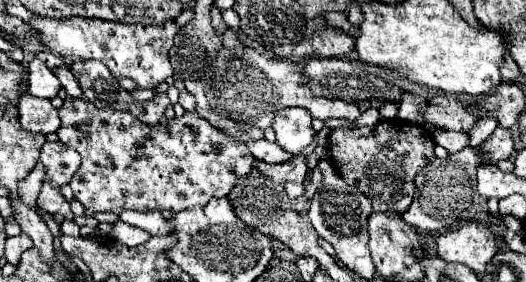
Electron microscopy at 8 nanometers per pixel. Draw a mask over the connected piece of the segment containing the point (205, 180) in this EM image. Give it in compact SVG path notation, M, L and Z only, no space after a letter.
M66 97L58 115L62 121L58 129L60 141L82 155L82 167L74 173L70 187L74 191L74 199L80 201L84 209L114 213L122 213L126 209L158 209L166 219L172 219L178 211L194 205L206 205L214 197L226 197L236 181L252 171L254 157L248 147L234 135L212 127L206 119L198 117L198 113L184 113L182 117L170 119L166 125L150 127L128 111L98 109L90 101Z

